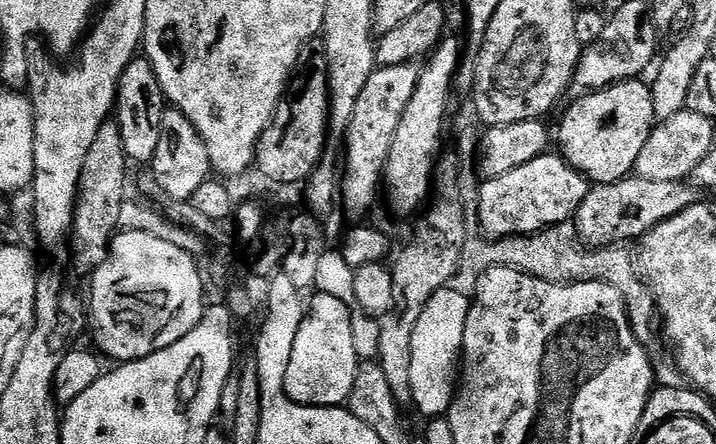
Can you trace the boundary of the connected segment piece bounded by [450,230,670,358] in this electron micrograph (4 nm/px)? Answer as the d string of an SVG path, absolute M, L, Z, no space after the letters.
M545 230L535 232L532 236L511 236L505 240L493 240L491 242L484 238L479 238L480 240L473 239L464 245L464 253L450 287L458 294L471 298L476 295L476 287L482 278L482 274L486 274L492 268L513 268L519 272L530 274L534 278L542 278L551 284L578 284L581 281L600 280L603 284L609 284L620 289L620 297L624 299L624 306L628 311L628 321L632 327L634 338L638 338L641 346L647 348L649 356L659 358L659 356L665 355L667 357L670 348L662 335L662 324L658 319L656 300L652 293L647 291L644 285L640 283L639 275L634 267L633 257L630 252L628 256L627 250L624 249L627 247L613 246L611 248L589 250L587 247L577 246L575 243L572 245L566 237L559 236L558 233L559 231L556 230Z

